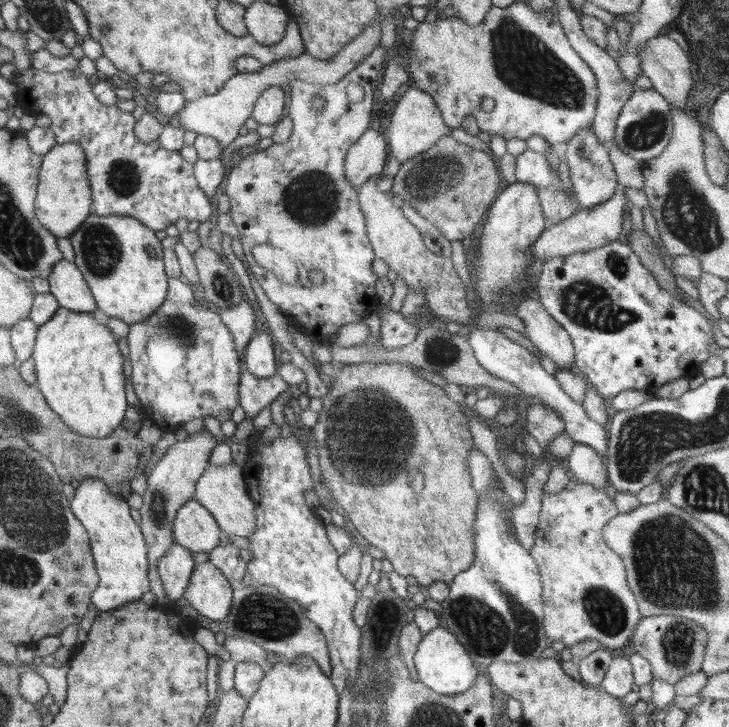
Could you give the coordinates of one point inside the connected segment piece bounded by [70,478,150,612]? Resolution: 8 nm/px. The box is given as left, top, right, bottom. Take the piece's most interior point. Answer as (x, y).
(119, 549)

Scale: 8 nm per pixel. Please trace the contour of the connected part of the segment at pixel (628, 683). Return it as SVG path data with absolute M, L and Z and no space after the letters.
M616 657L611 660L601 685L608 694L621 700L632 691L634 683L633 668L629 657Z

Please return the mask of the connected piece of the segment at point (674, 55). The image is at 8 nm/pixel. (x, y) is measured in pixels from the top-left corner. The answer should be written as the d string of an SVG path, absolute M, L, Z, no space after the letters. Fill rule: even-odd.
M660 35L651 38L638 51L641 60L643 75L649 78L655 89L671 106L682 109L686 108L686 102L694 80L690 73L690 57L686 55L686 47L681 47L673 38Z

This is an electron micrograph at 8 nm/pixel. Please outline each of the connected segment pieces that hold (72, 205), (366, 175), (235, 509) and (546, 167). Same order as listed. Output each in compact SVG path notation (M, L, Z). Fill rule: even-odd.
M34 125L26 140L30 148L43 156L39 170L35 213L45 229L56 238L70 238L74 231L89 217L91 212L91 188L86 172L86 155L79 144L65 142L57 144L49 127Z
M368 127L362 136L347 150L345 177L355 188L382 172L386 164L389 146L382 134Z
M232 462L226 466L217 467L208 464L202 477L196 482L194 497L200 505L204 506L227 535L250 536L256 528L254 516L254 502L248 496L246 482L244 482L244 467Z
M530 149L522 152L515 157L515 175L518 182L535 188L546 222L555 225L580 209L579 200L576 196L570 199L545 155Z

